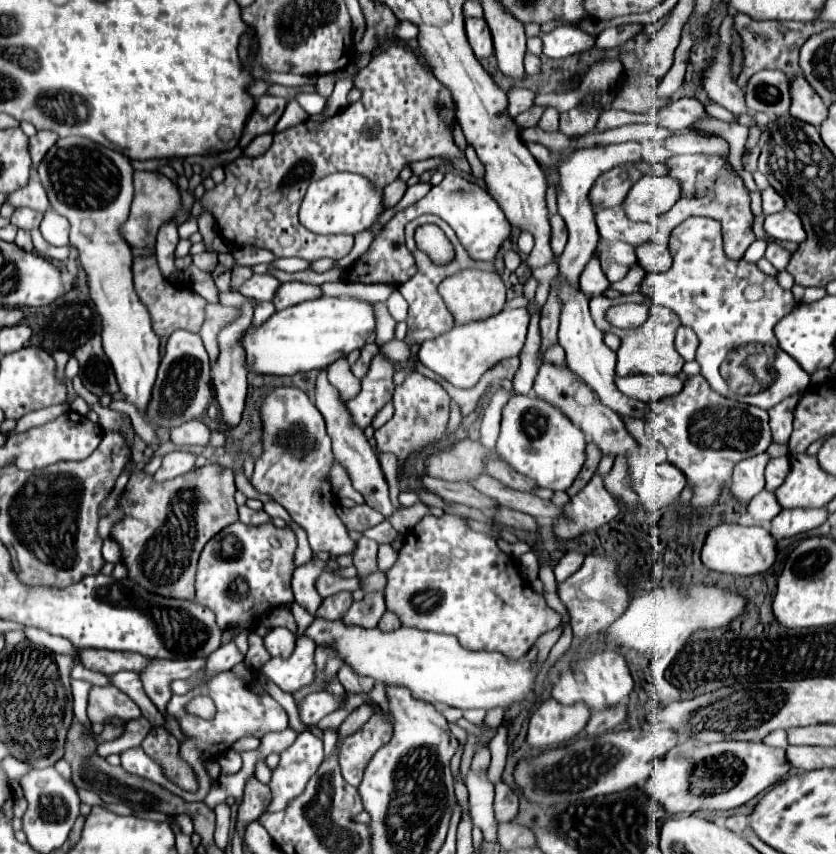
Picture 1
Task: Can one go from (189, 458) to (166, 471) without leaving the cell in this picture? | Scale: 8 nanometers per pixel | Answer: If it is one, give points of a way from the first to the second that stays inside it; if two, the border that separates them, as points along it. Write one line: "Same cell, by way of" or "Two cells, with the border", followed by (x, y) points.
Same cell, by way of (179, 468)

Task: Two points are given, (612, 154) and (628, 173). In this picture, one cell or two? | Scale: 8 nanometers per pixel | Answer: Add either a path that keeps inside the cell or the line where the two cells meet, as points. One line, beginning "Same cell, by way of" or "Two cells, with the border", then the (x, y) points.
Two cells, with the border (594, 212), (588, 194), (595, 184), (597, 177), (623, 163), (635, 162), (638, 164)

